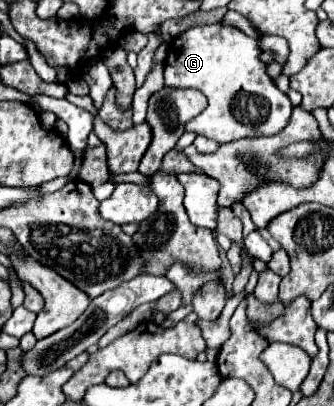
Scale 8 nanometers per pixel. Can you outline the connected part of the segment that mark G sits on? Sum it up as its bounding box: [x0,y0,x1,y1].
[165,22,293,144]

